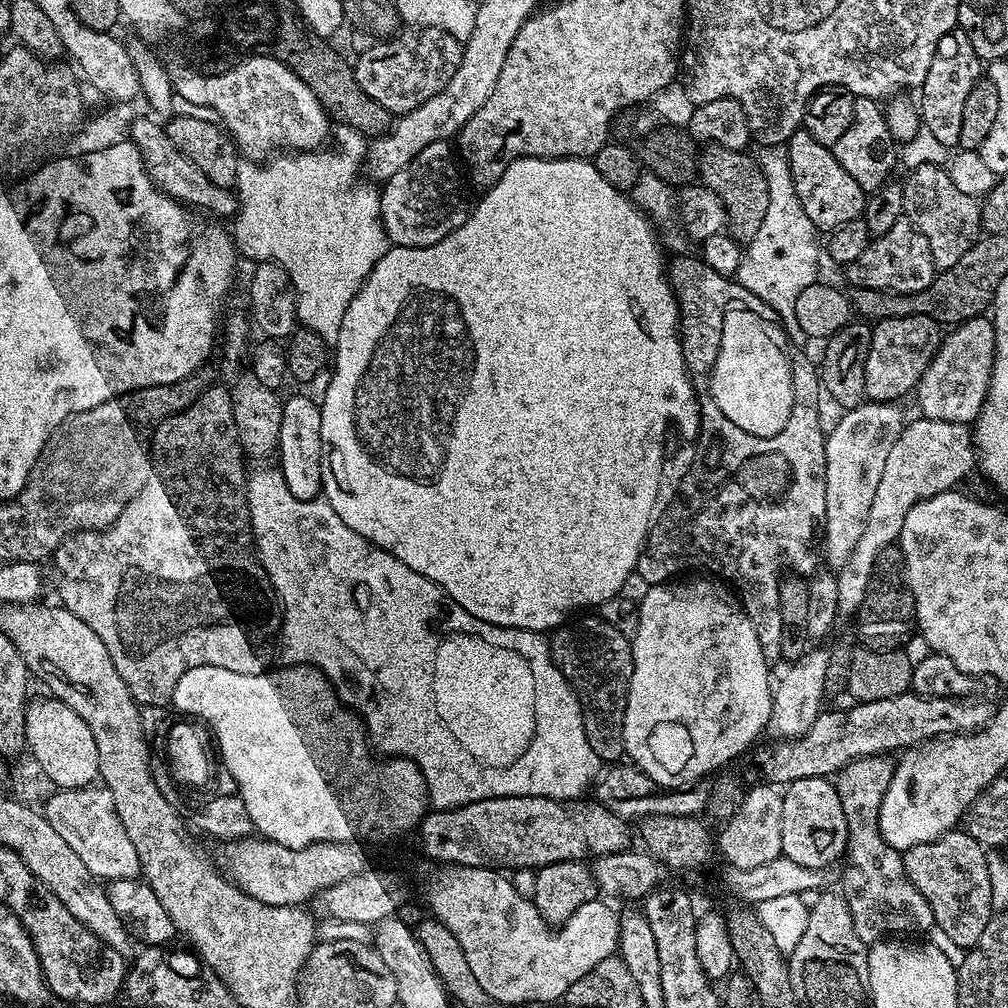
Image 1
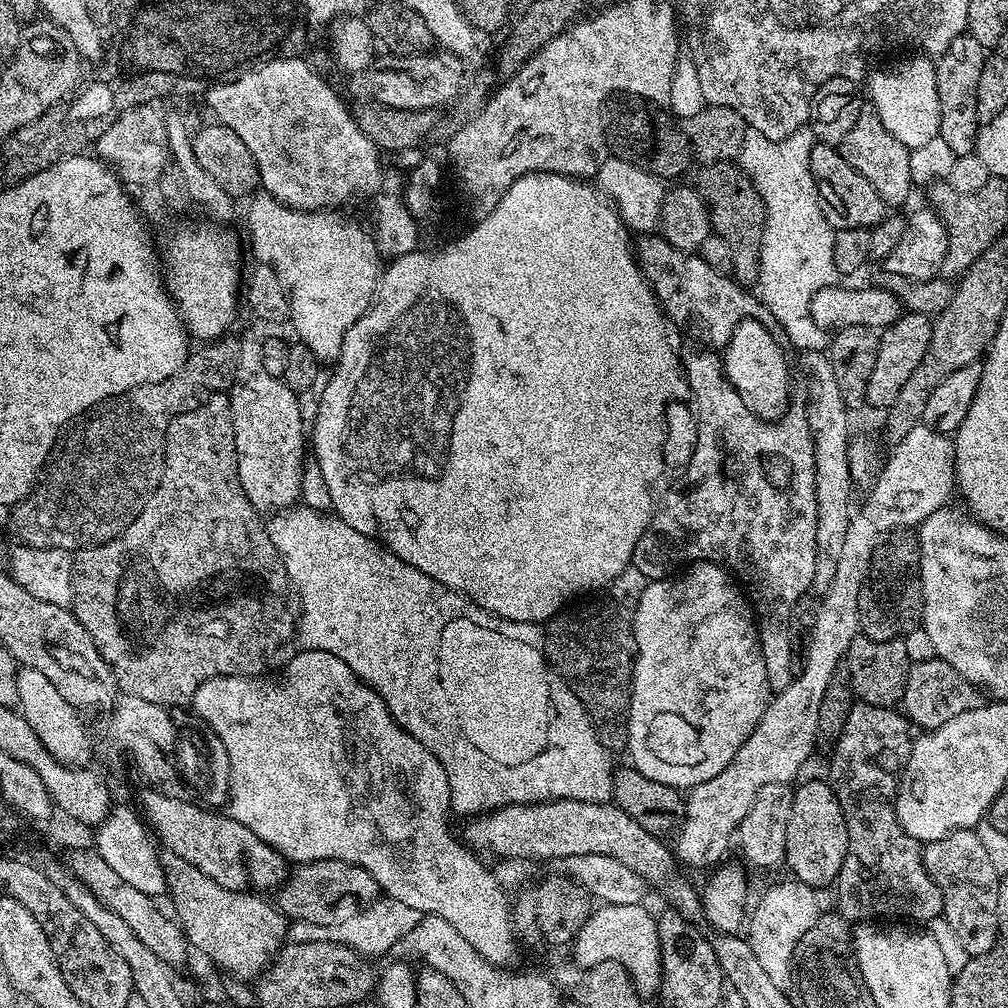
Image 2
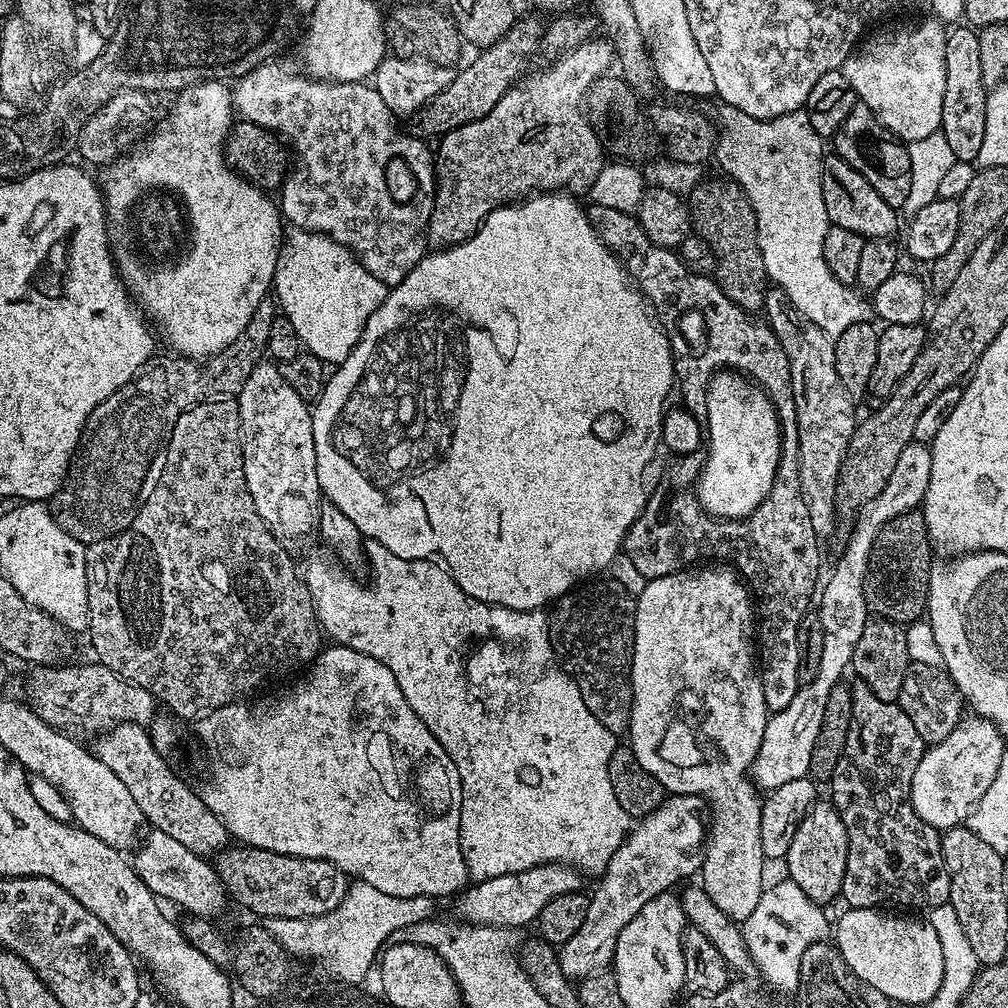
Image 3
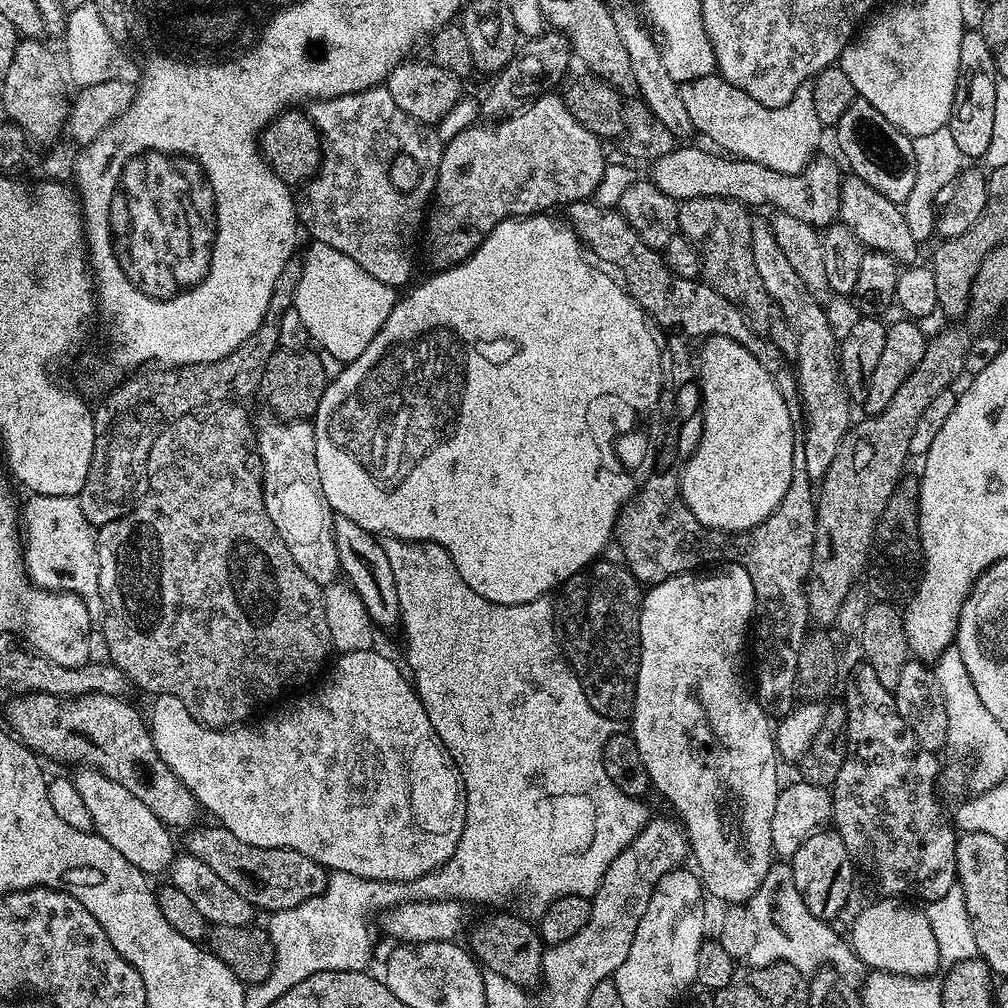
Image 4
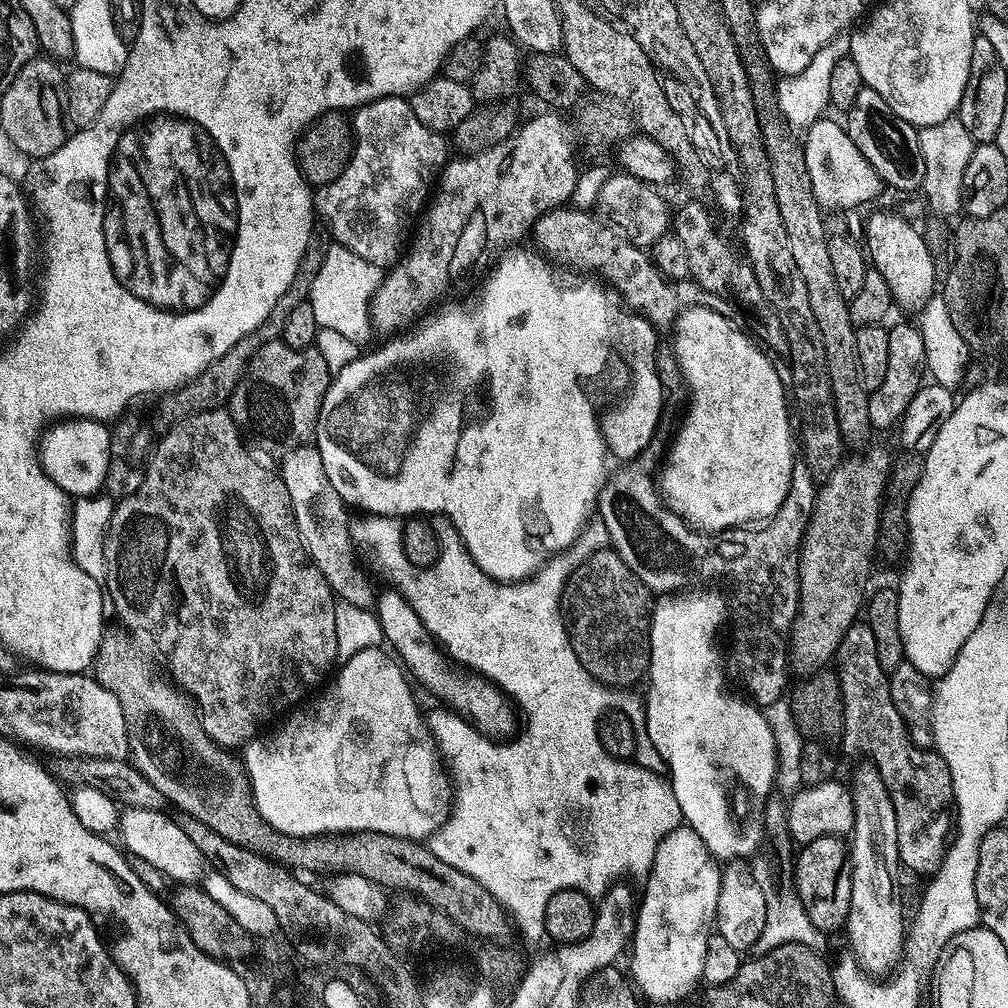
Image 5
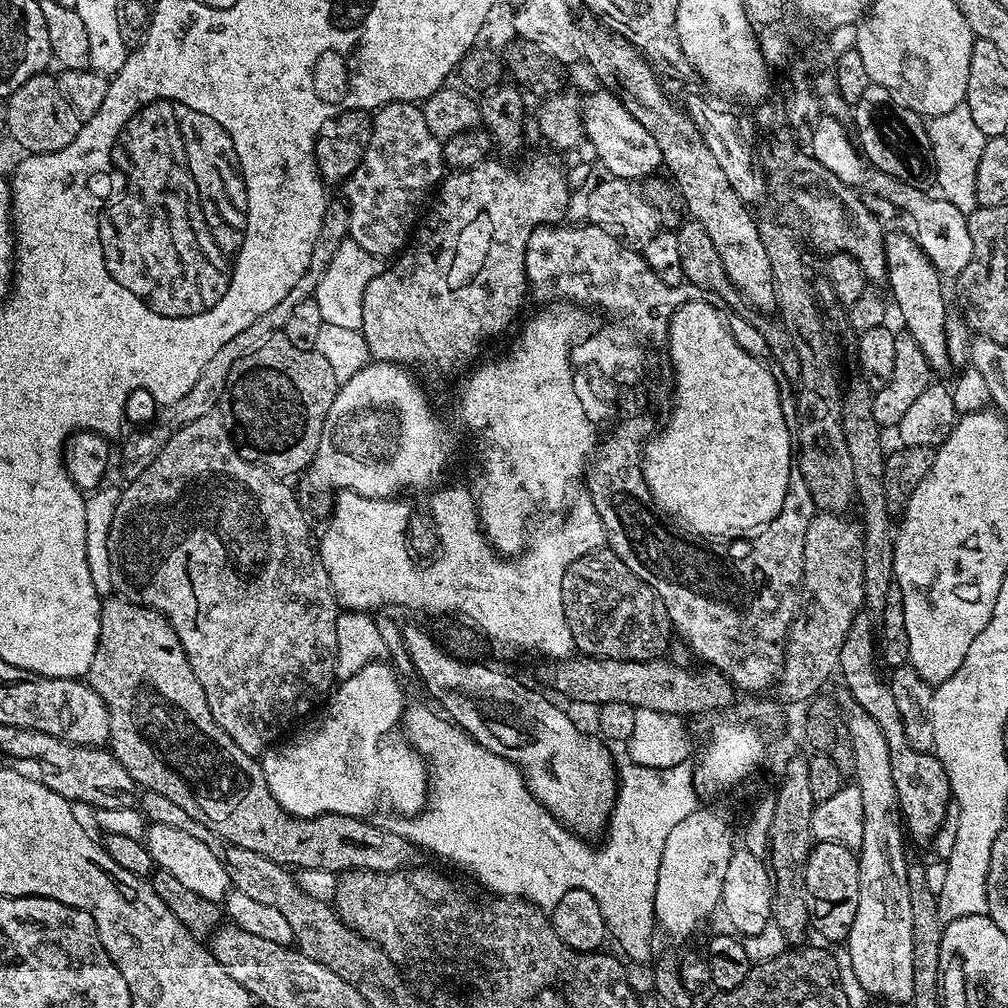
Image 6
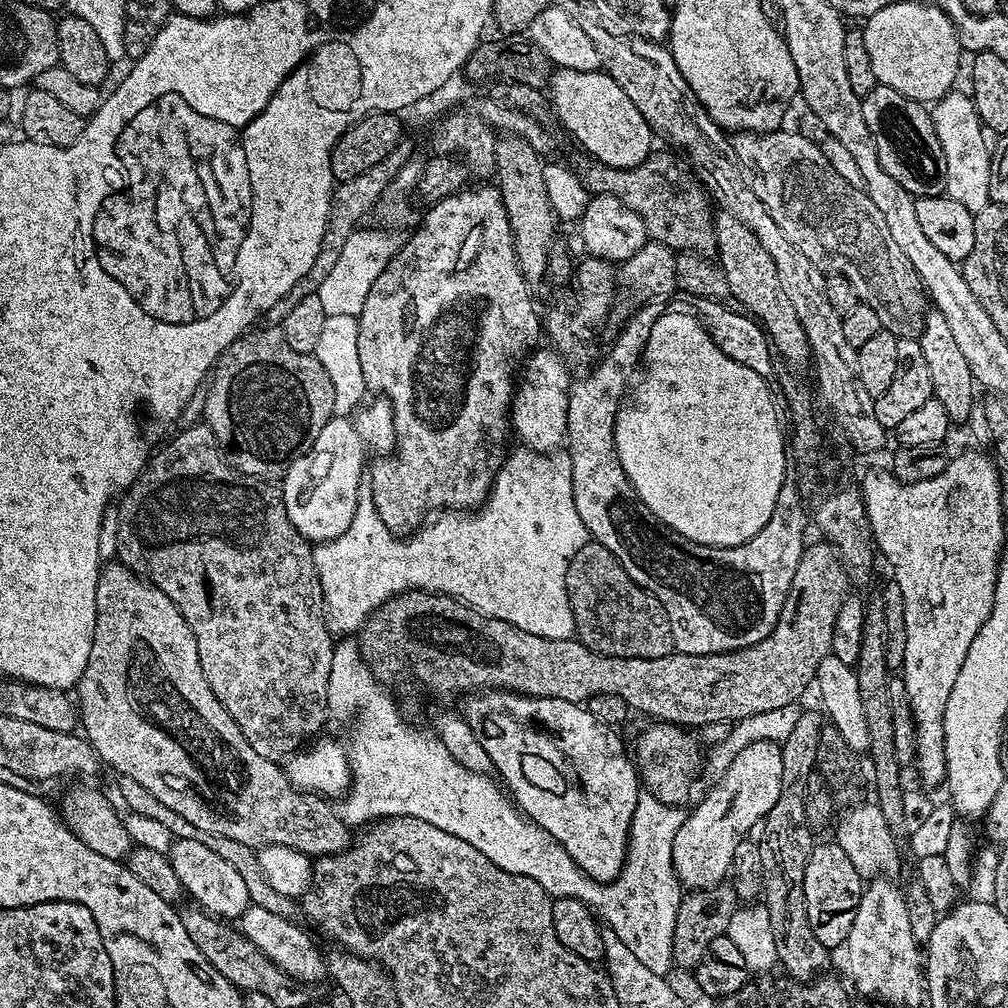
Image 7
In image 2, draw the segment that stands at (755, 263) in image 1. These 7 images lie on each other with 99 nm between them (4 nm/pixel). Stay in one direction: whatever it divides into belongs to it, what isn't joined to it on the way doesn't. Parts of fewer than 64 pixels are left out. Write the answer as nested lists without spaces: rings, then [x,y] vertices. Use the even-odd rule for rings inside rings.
[[[811,127],[794,130],[781,140],[771,140],[762,134],[745,131],[744,141],[738,153],[738,166],[752,180],[756,192],[764,203],[764,233],[760,247],[760,269],[756,275],[755,287],[760,288],[758,299],[768,308],[768,316],[776,319],[784,327],[784,332],[796,344],[808,344],[809,349],[825,347],[826,334],[811,319],[808,307],[811,299],[823,287],[835,285],[838,273],[834,266],[834,230],[822,214],[820,199],[816,193],[816,183],[810,174],[810,150],[814,143]]]

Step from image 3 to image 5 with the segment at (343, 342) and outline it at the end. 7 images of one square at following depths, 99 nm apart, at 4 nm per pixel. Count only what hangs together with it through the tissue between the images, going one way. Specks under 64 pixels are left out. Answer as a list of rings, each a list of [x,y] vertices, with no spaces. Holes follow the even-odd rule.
[[[335,242],[329,243],[324,252],[324,260],[319,261],[316,277],[308,289],[307,303],[314,306],[314,318],[321,329],[329,328],[344,340],[360,344],[374,332],[372,319],[372,299],[380,289],[382,269],[358,258],[350,250]]]

